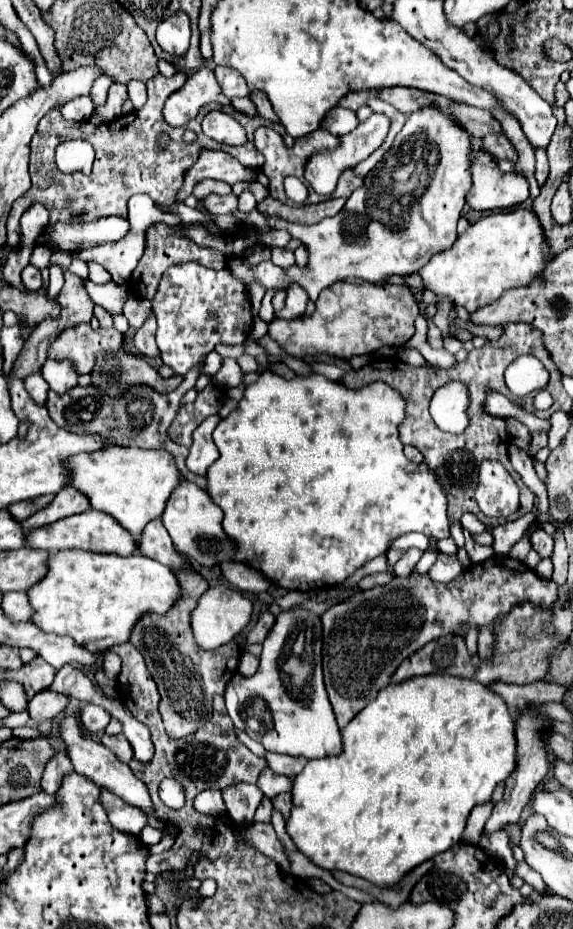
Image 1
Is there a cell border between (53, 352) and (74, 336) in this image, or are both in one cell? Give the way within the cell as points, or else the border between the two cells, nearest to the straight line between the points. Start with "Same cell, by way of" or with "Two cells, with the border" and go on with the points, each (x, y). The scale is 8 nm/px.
Same cell, by way of (63, 345)

